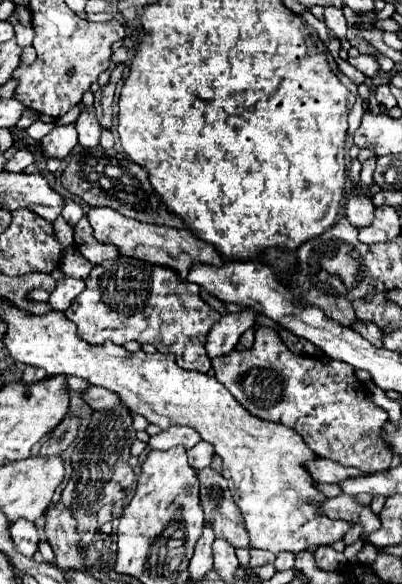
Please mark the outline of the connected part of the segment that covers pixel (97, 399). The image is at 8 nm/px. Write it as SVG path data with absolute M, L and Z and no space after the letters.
M90 385L84 393L84 399L86 403L96 409L96 411L104 411L104 409L116 409L116 407L126 407L120 397L104 387L96 387L96 385Z

